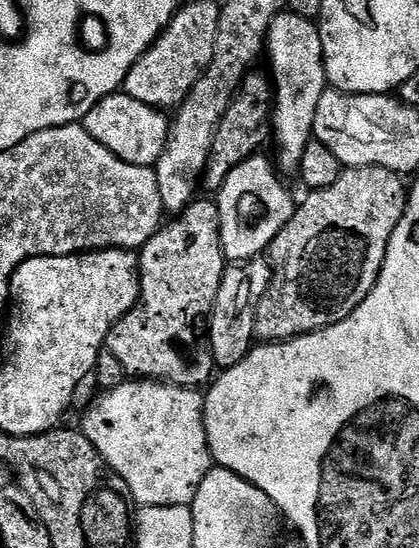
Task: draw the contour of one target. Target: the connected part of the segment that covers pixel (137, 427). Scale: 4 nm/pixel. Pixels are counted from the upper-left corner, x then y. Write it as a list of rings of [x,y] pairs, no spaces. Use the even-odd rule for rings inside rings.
[[[128,379],[120,386],[111,387],[95,396],[95,399],[85,410],[84,421],[80,424],[82,433],[88,437],[92,445],[104,457],[106,463],[114,472],[120,474],[121,479],[130,491],[131,500],[141,508],[143,507],[187,507],[194,502],[199,485],[203,483],[204,477],[213,468],[213,455],[207,443],[206,422],[205,422],[205,396],[197,389],[190,387],[176,386],[163,380],[153,379]]]

